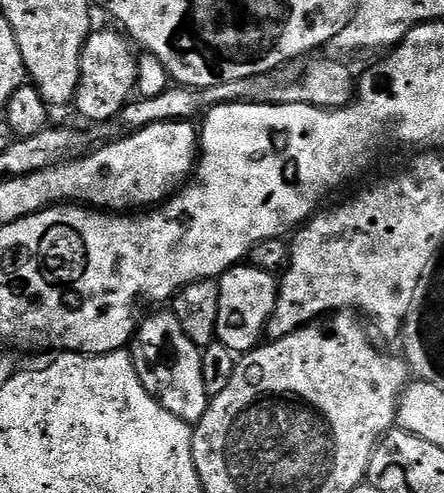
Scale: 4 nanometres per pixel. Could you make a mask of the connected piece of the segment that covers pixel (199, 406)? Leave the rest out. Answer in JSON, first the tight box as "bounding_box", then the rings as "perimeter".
{"bounding_box":[130,309,210,425],"perimeter":[[[156,309],[153,311],[156,311],[153,313],[153,315],[145,314],[143,318],[139,320],[138,326],[136,328],[136,334],[133,335],[132,342],[130,344],[130,354],[132,356],[132,360],[134,361],[134,365],[138,369],[138,377],[142,381],[144,388],[147,389],[149,393],[152,394],[165,409],[167,409],[170,413],[174,413],[174,417],[178,417],[190,425],[195,425],[202,421],[202,417],[206,413],[206,409],[208,408],[210,402],[208,390],[202,381],[202,357],[200,356],[201,348],[196,347],[194,345],[194,341],[190,341],[190,337],[186,337],[186,333],[182,333],[182,325],[178,321],[178,317],[171,309]]]}

